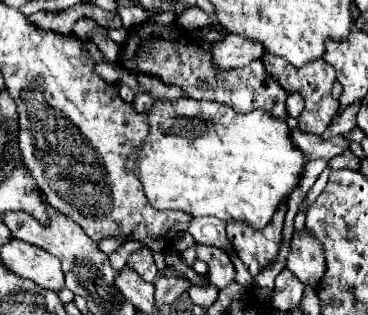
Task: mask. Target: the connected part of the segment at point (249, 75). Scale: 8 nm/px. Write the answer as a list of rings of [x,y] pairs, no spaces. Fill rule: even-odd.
[[[144,21],[144,23],[136,25],[134,29],[130,29],[130,35],[128,35],[126,43],[122,45],[120,63],[128,71],[156,75],[166,85],[180,85],[186,91],[186,95],[192,97],[192,99],[220,101],[220,103],[226,103],[226,105],[234,107],[236,113],[250,113],[254,109],[264,109],[264,111],[270,111],[272,115],[276,115],[278,119],[288,119],[288,111],[286,111],[288,93],[284,91],[284,87],[280,87],[280,83],[274,83],[274,79],[268,75],[268,71],[264,71],[262,59],[252,61],[248,67],[238,67],[238,69],[232,69],[232,71],[216,71],[210,63],[210,55],[200,55],[198,47],[190,45],[190,33],[184,33],[184,29],[178,29],[174,25],[160,27],[152,21]]]

